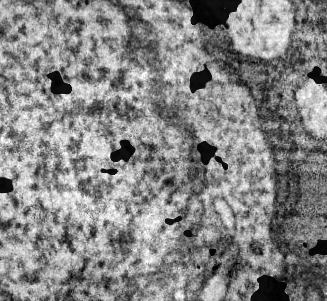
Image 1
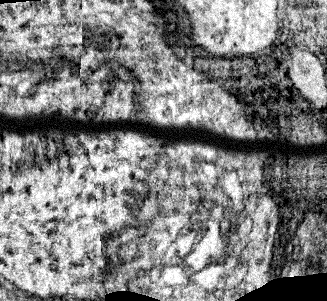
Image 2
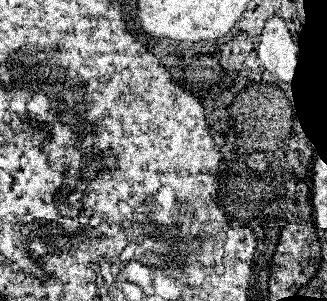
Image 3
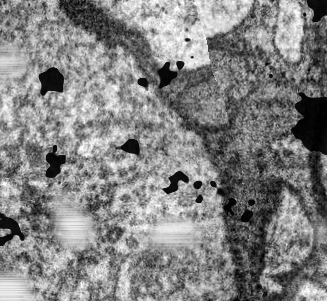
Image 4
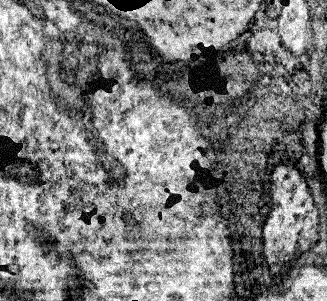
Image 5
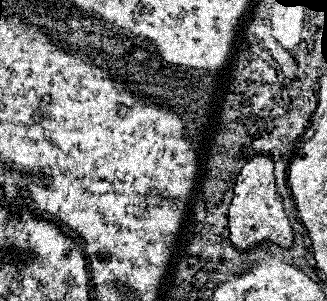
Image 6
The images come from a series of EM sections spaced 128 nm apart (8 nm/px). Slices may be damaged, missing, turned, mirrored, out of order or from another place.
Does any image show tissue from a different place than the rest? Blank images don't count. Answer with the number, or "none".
none

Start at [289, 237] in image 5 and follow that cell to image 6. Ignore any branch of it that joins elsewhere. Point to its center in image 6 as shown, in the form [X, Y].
[256, 214]

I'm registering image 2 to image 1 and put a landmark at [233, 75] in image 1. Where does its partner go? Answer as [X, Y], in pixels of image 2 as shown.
[228, 73]

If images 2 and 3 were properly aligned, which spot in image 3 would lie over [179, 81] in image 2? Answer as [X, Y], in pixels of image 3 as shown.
[153, 70]

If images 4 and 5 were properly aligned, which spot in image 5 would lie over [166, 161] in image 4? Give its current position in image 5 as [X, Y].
[170, 142]

